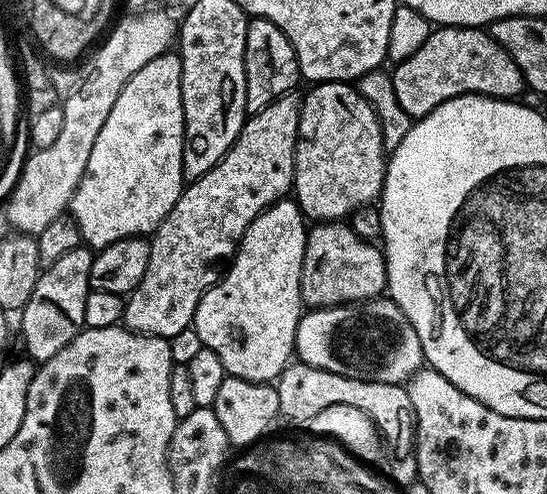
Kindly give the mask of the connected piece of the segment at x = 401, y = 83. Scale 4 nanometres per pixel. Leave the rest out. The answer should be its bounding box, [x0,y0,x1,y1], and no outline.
[390,26,526,120]

